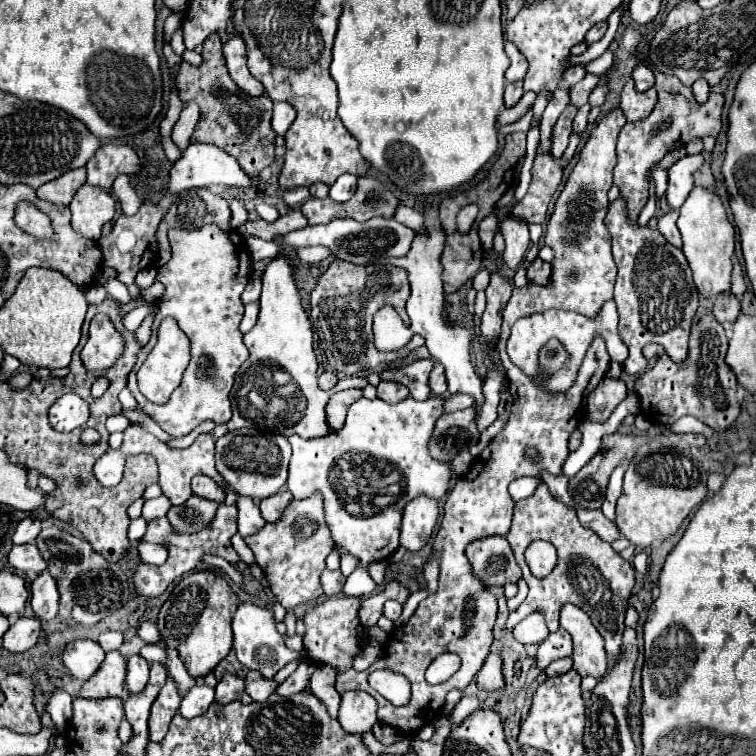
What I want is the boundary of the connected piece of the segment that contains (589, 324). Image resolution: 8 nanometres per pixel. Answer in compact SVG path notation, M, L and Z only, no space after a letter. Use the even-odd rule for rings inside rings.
M607 301L601 311L597 313L597 317L585 317L585 315L577 315L577 313L571 313L571 311L561 311L561 309L549 309L549 311L543 311L543 313L535 313L535 315L529 315L529 317L521 317L513 327L511 327L511 337L507 341L507 353L511 357L511 361L521 367L527 375L533 375L537 373L537 353L539 349L551 339L551 337L557 337L565 349L569 351L571 359L567 363L567 367L563 371L557 371L549 381L547 381L547 389L551 391L565 391L569 389L575 382L577 377L577 371L579 369L579 363L585 355L585 351L589 349L589 345L593 343L595 337L603 337L605 343L607 343L607 351L609 351L609 357L611 361L617 361L617 363L623 363L625 357L628 357L628 347L621 340L617 329L617 307L613 301Z

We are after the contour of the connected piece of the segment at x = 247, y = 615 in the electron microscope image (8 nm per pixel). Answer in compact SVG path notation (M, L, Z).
M251 603L239 605L233 617L233 647L237 651L237 659L241 665L245 665L251 671L259 671L263 677L271 679L279 669L283 669L287 663L299 659L299 653L285 647L283 637L275 629L273 611L267 607L257 607Z

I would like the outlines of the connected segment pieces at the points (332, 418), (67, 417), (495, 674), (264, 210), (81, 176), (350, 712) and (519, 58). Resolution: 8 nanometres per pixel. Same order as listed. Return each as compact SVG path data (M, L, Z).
M347 389L341 393L335 393L329 403L327 403L327 419L331 429L339 431L345 425L345 417L347 417L347 409L353 405L353 401L363 397L363 389Z
M73 393L59 397L49 409L49 423L55 431L73 431L89 419L87 403L79 395L77 397L71 395Z
M489 653L483 667L479 669L475 683L479 689L485 691L503 691L505 679L503 679L503 659L499 653Z
M259 203L259 205L255 207L255 211L257 211L257 213L259 213L259 217L261 217L261 219L265 219L265 221L275 221L275 219L279 217L277 209L275 209L273 205L267 205L267 203Z
M85 167L67 171L67 175L61 175L59 179L53 179L51 183L45 183L43 187L37 189L37 195L41 199L47 199L51 203L61 203L69 205L77 189L85 183Z
M347 691L341 695L339 723L347 733L365 733L377 723L377 701L365 691Z
M509 41L505 43L505 53L507 53L509 61L511 61L509 69L505 71L505 79L507 79L509 83L523 79L523 77L525 77L525 73L527 73L527 67L529 67L527 59L523 57L523 53L521 53L513 43L509 43Z

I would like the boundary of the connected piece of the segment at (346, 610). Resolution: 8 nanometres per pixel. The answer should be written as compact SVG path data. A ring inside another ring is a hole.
M333 597L333 599L325 599L323 603L305 611L303 645L307 649L307 657L313 663L329 665L329 667L337 669L337 673L343 673L353 667L353 659L361 647L361 633L357 631L359 607L361 607L359 597Z

